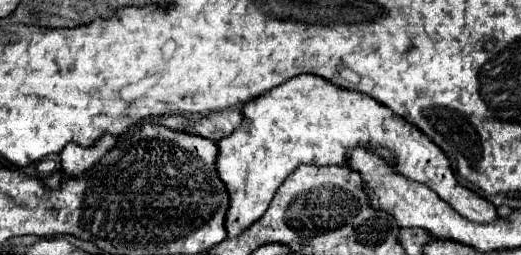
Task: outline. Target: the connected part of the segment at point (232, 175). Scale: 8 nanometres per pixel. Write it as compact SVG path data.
M297 75L245 103L243 117L245 123L217 143L221 153L217 171L231 195L229 217L225 219L229 237L243 233L267 211L275 191L297 165L349 165L349 153L355 147L391 151L395 173L427 185L463 217L477 223L499 219L495 205L459 185L449 159L433 145L433 139L361 91L337 87L325 77Z

